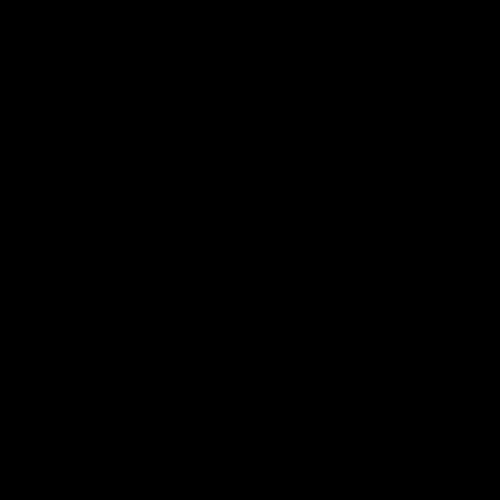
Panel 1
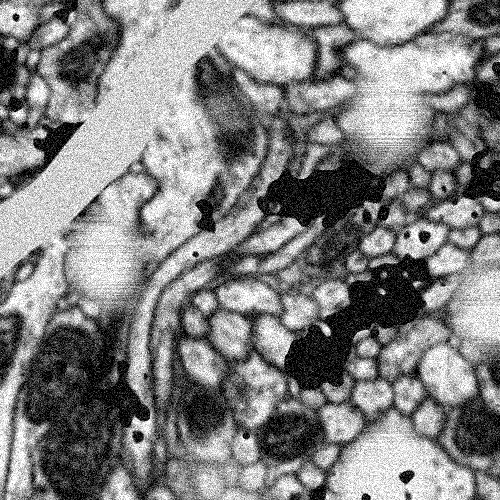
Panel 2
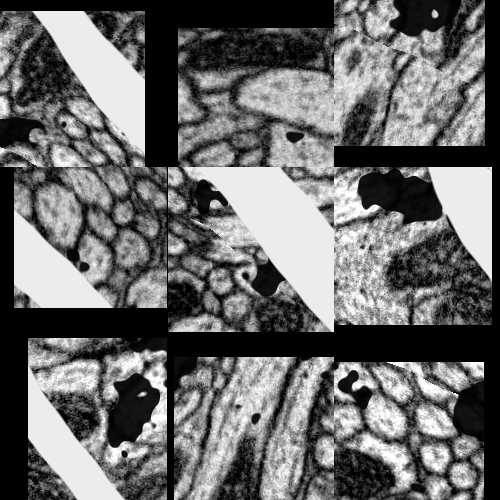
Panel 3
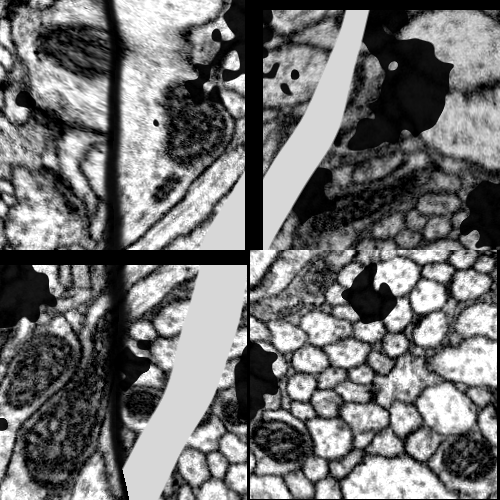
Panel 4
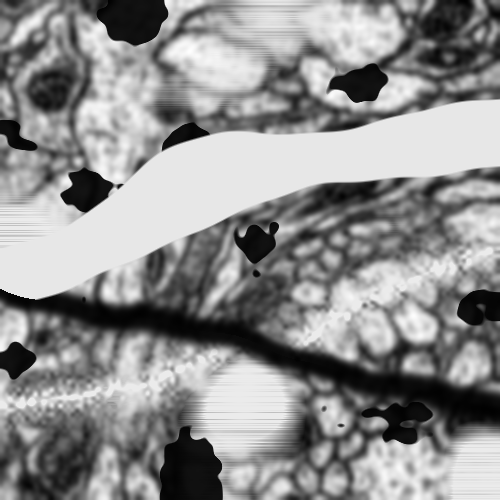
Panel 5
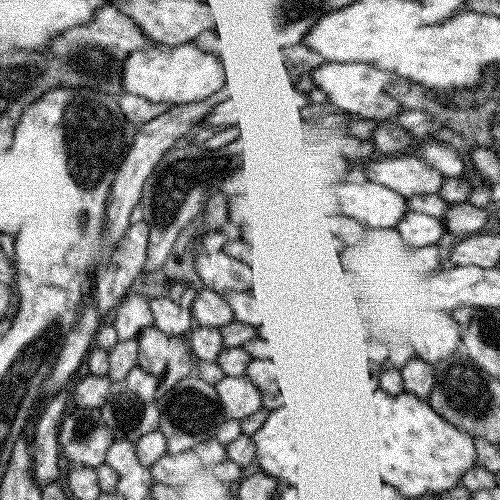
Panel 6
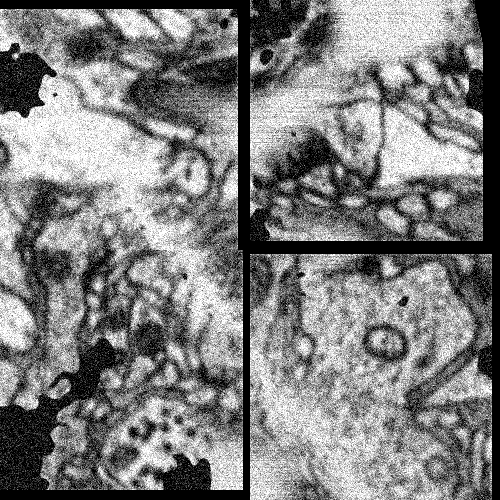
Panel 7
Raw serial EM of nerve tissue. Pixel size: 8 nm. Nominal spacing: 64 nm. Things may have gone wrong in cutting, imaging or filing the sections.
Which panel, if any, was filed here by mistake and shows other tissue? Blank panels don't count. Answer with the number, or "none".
7

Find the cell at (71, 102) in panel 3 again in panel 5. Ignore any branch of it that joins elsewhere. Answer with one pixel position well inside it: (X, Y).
(307, 292)

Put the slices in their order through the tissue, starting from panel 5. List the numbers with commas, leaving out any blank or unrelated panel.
5, 2, 4, 6, 3

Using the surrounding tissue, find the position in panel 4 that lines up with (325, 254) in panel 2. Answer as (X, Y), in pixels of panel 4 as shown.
(308, 285)

